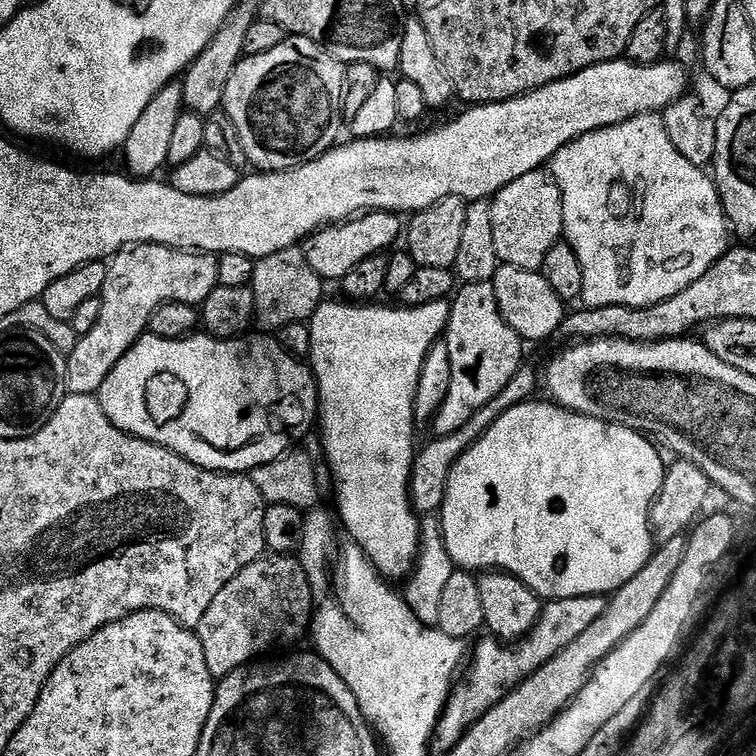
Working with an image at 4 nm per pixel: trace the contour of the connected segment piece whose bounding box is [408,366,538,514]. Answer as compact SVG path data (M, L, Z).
M520 367L518 374L514 374L514 378L510 378L510 382L506 382L506 390L502 390L502 394L498 394L498 398L486 402L486 406L482 406L482 410L478 410L478 414L474 414L474 418L470 418L470 422L466 422L466 426L462 426L462 430L454 430L454 434L436 436L425 448L423 445L417 451L412 463L410 486L408 487L412 509L417 514L439 513L441 506L444 505L444 495L450 478L450 470L454 470L458 458L462 458L462 454L466 454L466 450L470 446L478 443L482 434L486 434L486 430L490 430L490 426L494 426L494 422L498 422L498 418L502 414L506 414L506 410L510 410L519 404L527 404L535 397L532 395L536 392L536 384L538 388L538 372L528 367Z

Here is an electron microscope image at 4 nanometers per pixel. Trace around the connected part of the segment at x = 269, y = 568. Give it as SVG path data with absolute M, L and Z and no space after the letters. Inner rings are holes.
M265 554L246 566L210 602L198 635L206 650L206 664L217 678L229 676L279 644L292 644L309 631L314 615L312 587L306 570L292 554Z

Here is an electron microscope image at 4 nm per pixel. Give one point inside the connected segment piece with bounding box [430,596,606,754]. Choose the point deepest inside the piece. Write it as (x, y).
(500, 666)

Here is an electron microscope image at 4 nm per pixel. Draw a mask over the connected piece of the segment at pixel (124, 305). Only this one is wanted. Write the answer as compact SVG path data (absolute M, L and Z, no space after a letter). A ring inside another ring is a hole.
M138 244L131 248L126 248L122 252L117 252L115 256L111 257L108 264L108 273L106 274L106 286L100 291L99 298L102 302L102 318L98 318L98 322L94 325L94 330L90 330L90 334L79 337L77 339L74 350L67 353L66 359L68 365L66 366L66 382L68 383L68 391L74 396L96 396L99 393L102 382L106 382L106 374L110 374L110 370L114 370L114 366L118 366L118 362L122 359L133 346L136 345L137 340L148 332L148 323L154 314L154 310L158 310L161 304L166 302L186 302L187 304L194 304L197 306L203 305L204 299L218 287L218 266L216 265L217 257L212 254L205 254L203 252L189 252L179 248L167 248L161 244Z

